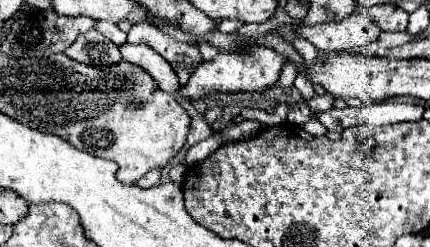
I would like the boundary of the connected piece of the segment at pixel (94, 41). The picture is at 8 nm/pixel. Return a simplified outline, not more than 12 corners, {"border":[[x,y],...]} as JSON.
{"border":[[94,29],[82,33],[66,55],[106,67],[120,63],[120,49]]}

